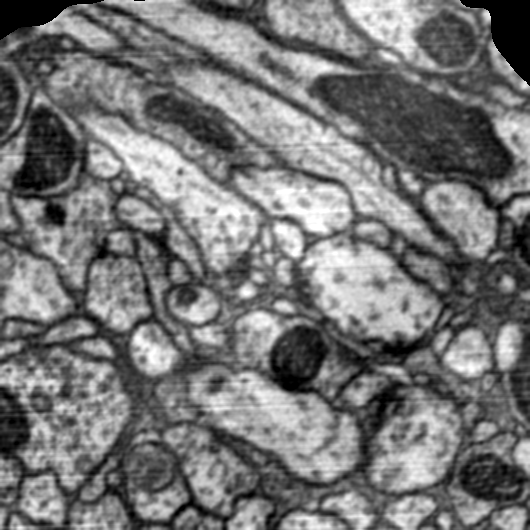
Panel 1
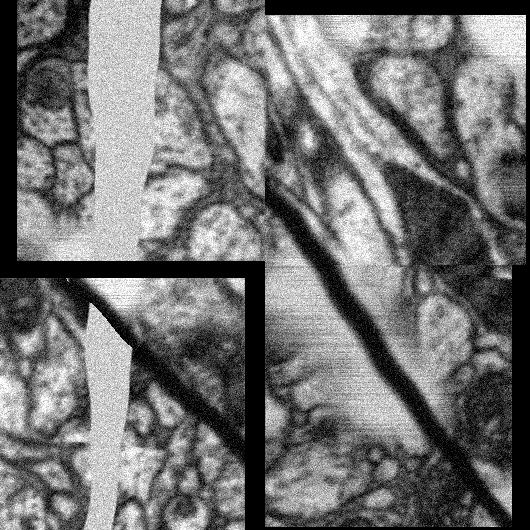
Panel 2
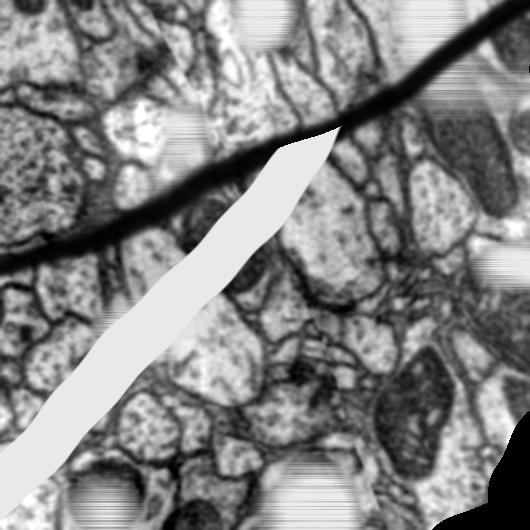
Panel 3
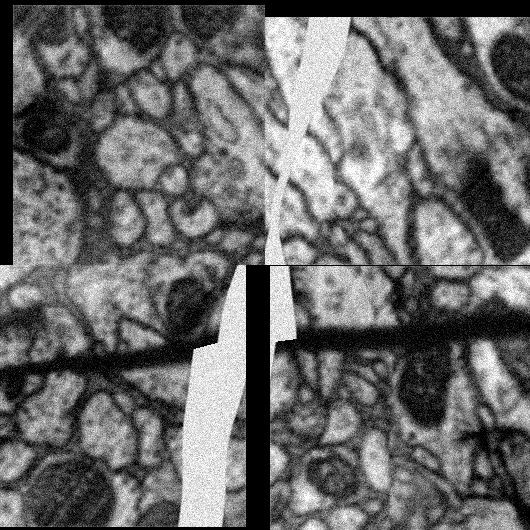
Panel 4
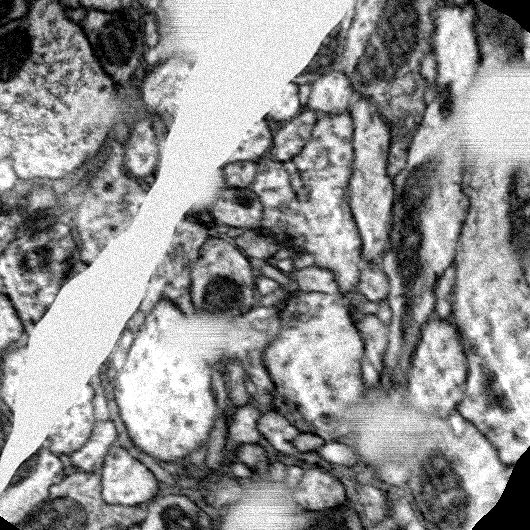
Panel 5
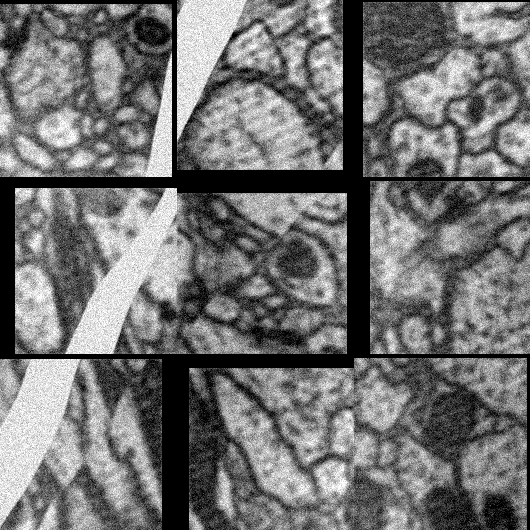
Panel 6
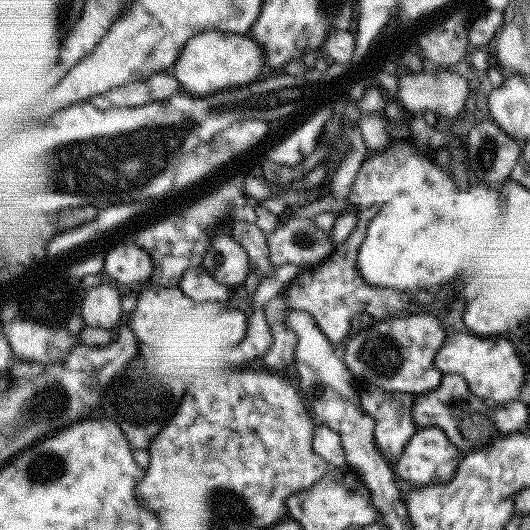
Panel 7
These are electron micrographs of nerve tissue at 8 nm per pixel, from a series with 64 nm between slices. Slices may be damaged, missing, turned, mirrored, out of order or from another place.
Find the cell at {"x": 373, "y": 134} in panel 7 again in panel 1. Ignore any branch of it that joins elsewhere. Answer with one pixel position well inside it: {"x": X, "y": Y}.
{"x": 471, "y": 410}

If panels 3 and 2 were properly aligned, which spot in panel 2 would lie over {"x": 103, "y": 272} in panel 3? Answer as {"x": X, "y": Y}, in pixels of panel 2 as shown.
{"x": 204, "y": 125}

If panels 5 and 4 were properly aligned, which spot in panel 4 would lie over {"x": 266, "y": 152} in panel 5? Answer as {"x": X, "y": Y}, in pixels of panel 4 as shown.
{"x": 179, "y": 150}

